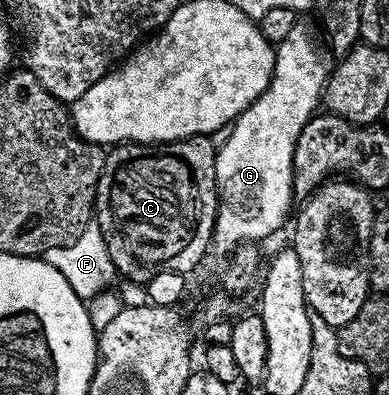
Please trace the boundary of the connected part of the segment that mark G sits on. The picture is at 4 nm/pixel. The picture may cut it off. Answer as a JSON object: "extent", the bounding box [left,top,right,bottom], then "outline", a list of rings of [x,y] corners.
{"extent":[211,22,334,254],"outline":[[[298,22],[282,42],[275,45],[276,61],[266,90],[251,106],[235,119],[234,134],[216,154],[216,225],[212,231],[211,251],[231,254],[241,244],[264,242],[284,224],[288,207],[294,203],[292,194],[292,159],[298,134],[321,107],[324,85],[328,83],[334,67],[333,57],[317,29],[304,22]]]}

